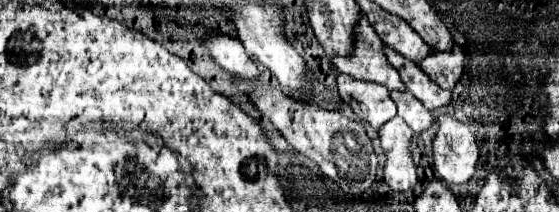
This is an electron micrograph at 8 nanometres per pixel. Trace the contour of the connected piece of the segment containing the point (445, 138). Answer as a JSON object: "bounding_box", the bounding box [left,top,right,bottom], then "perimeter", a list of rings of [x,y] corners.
{"bounding_box":[433,114,479,184],"perimeter":[[[451,114],[437,118],[437,134],[433,138],[435,168],[445,184],[469,182],[479,158],[479,146],[469,128]]]}

